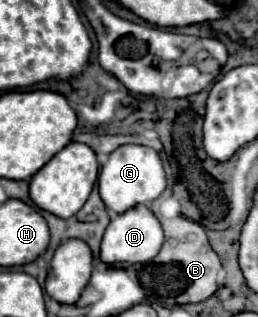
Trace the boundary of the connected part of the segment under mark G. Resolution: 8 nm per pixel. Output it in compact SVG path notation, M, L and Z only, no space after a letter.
M128 144L128 146L116 148L110 154L108 162L102 166L98 176L100 198L110 214L122 214L134 208L136 204L150 204L164 192L164 188L166 188L166 176L164 176L162 160L158 152L148 146Z

